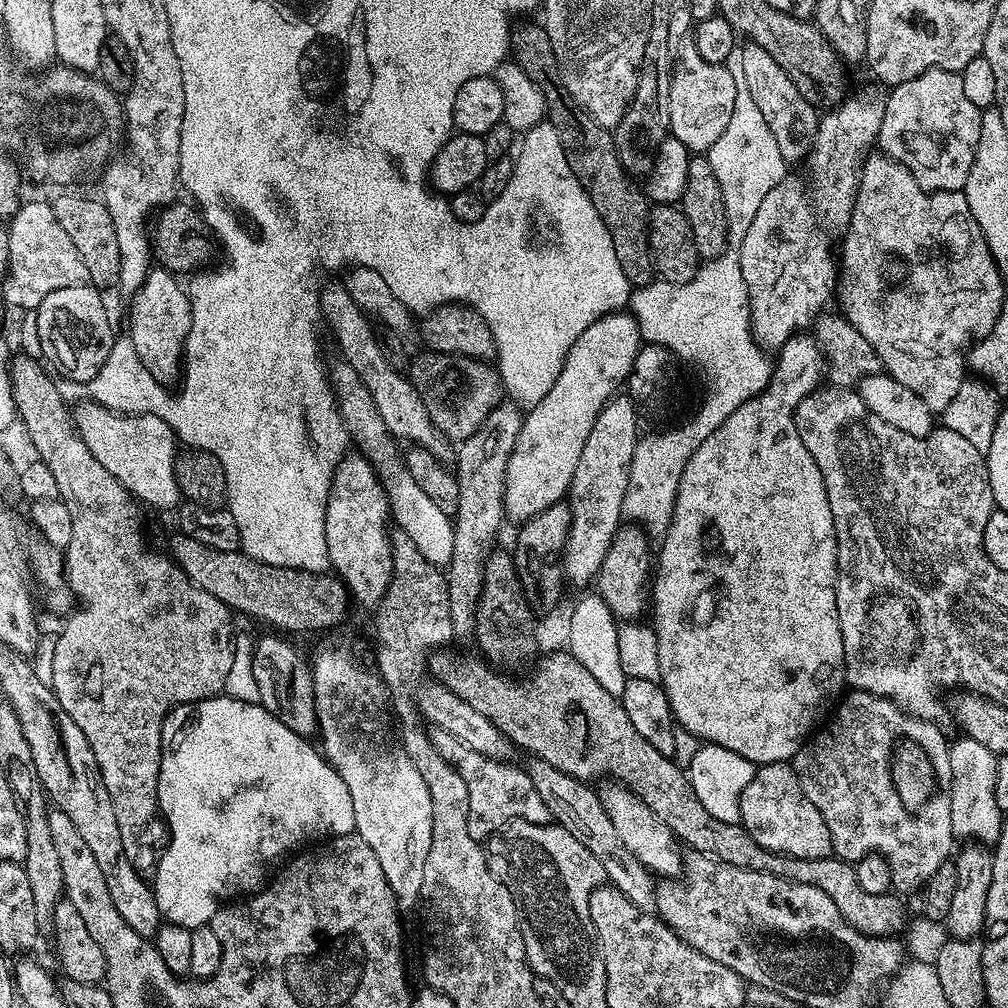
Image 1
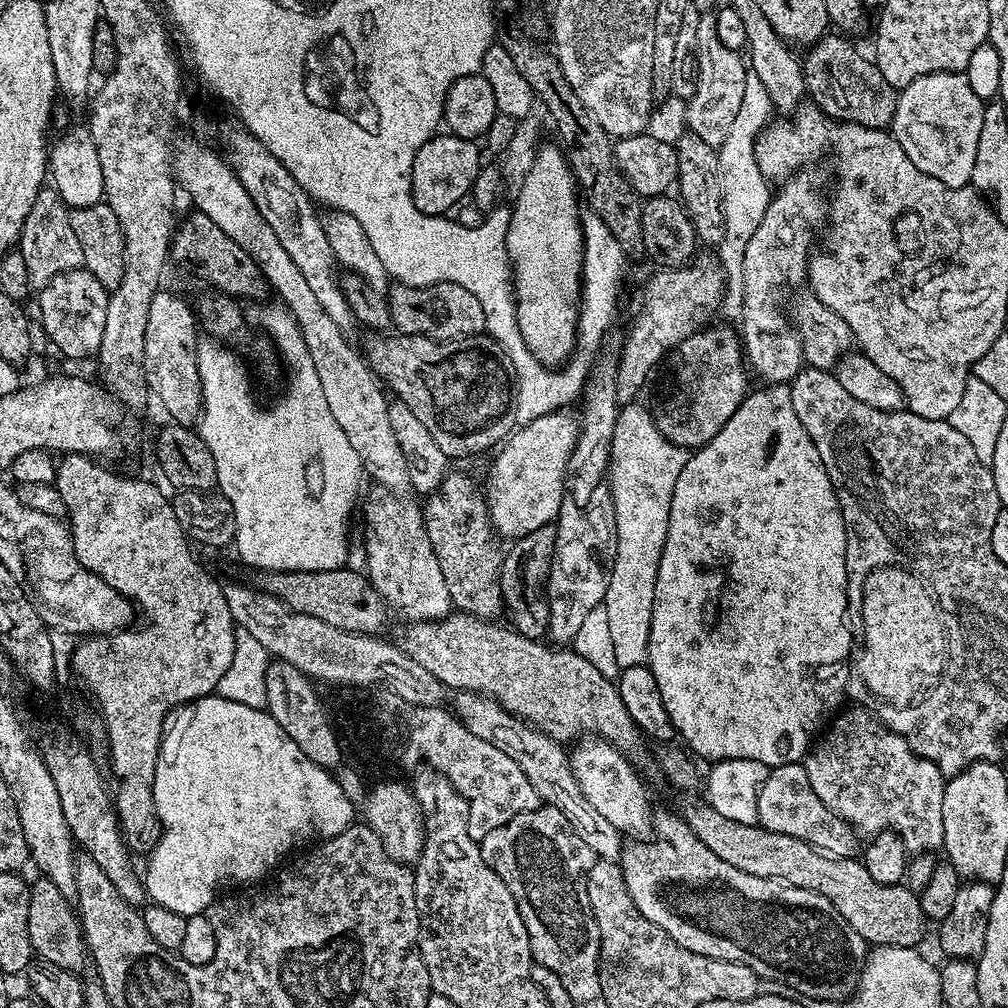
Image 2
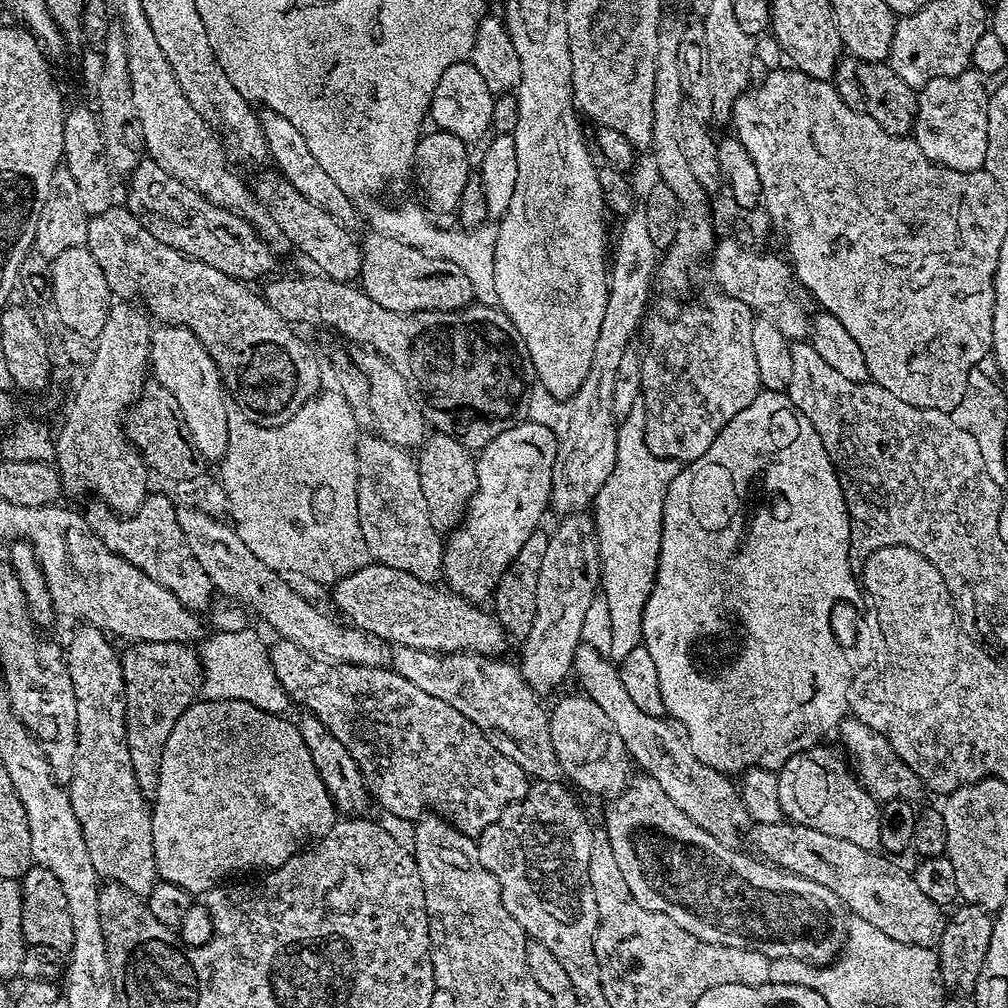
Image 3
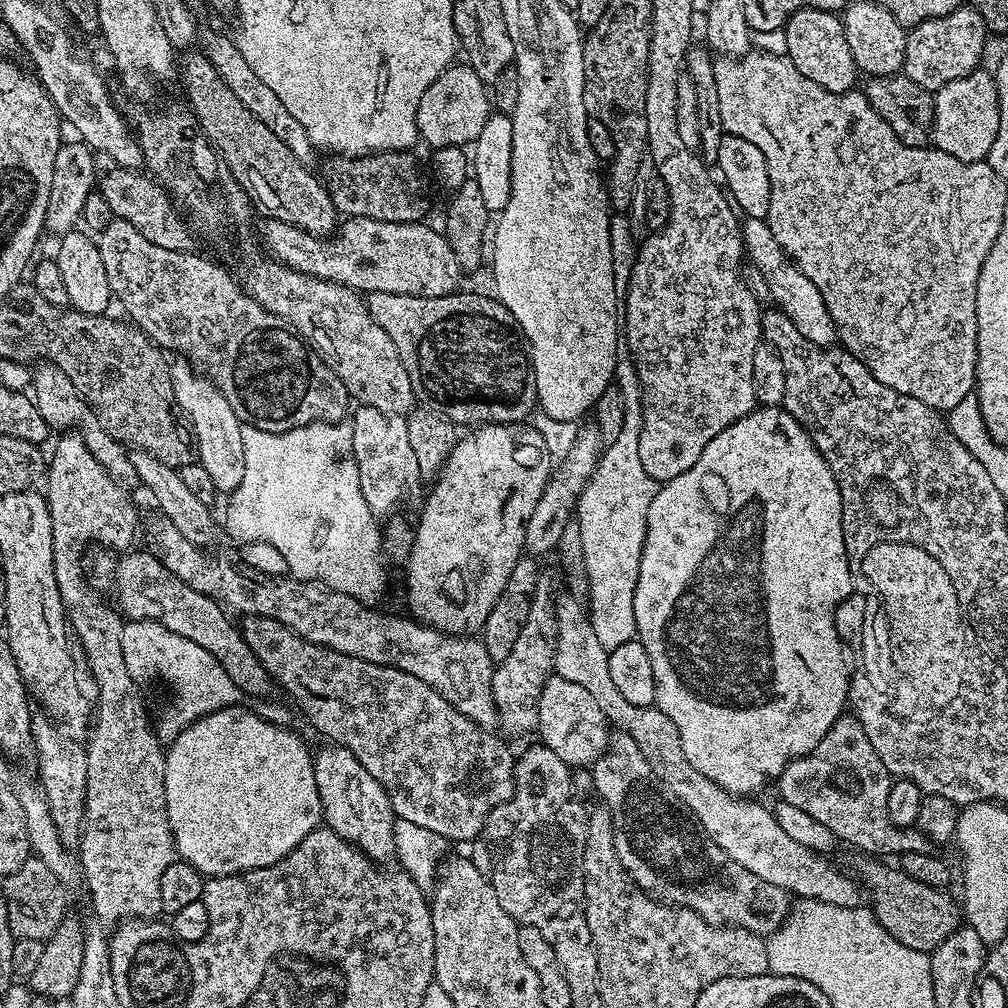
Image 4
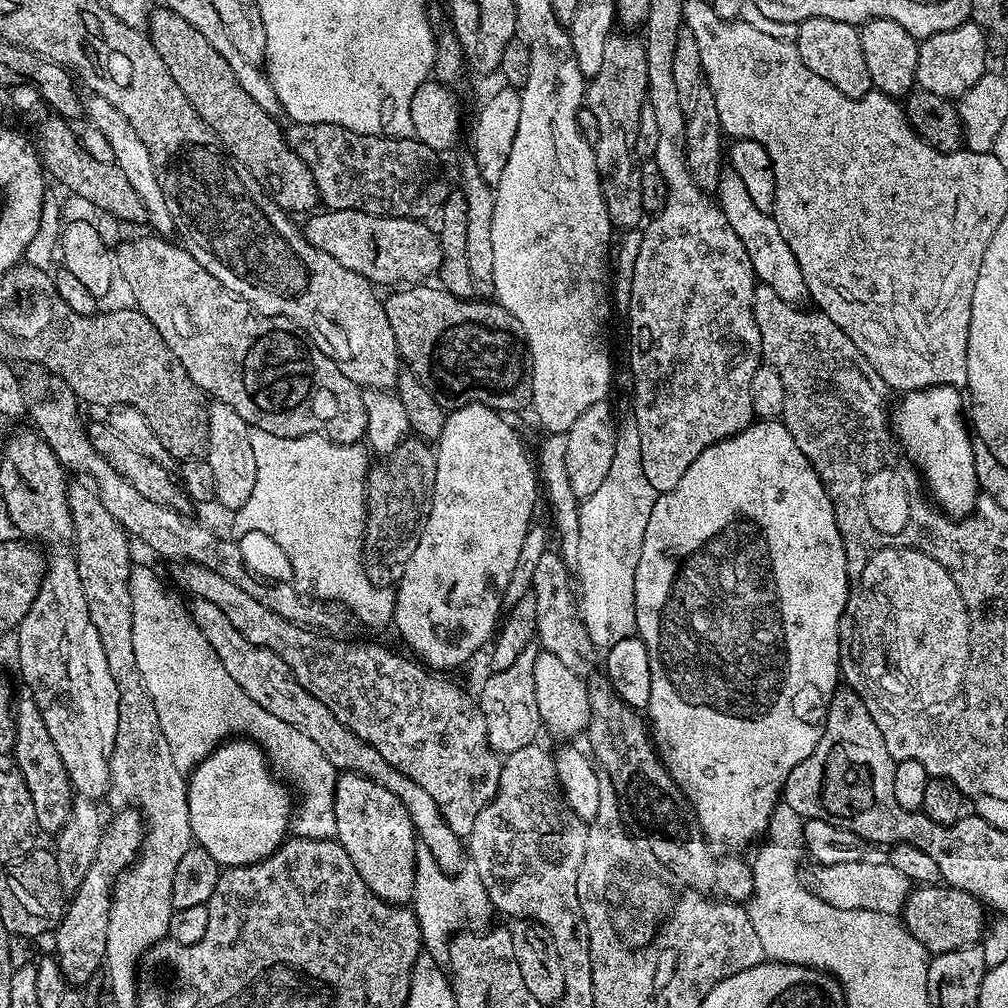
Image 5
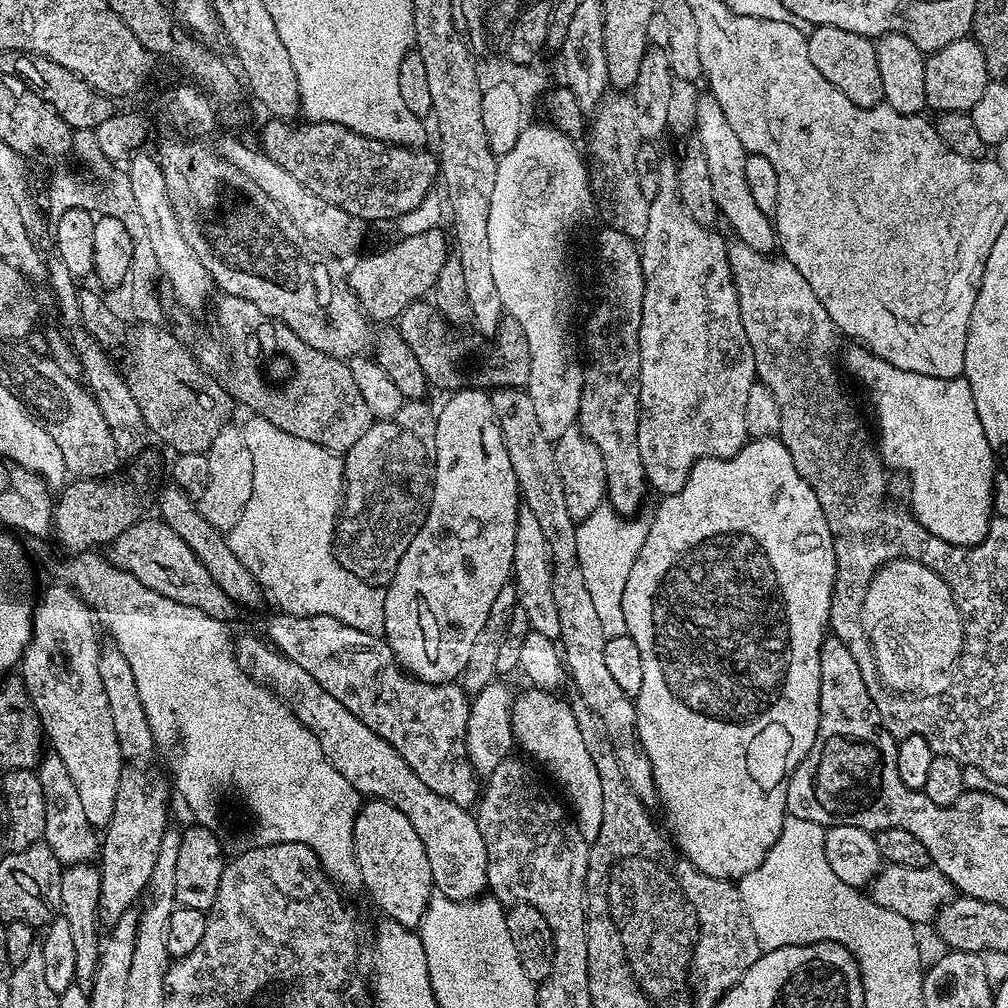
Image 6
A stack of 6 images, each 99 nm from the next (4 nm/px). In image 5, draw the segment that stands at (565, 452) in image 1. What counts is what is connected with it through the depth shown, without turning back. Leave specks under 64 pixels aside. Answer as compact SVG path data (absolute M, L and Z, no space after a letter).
M467 404L461 408L451 409L444 417L444 425L442 426L442 434L440 439L435 441L434 447L436 450L436 485L434 486L434 494L432 495L432 505L428 511L428 517L424 523L424 528L420 531L420 537L418 538L418 546L414 546L414 554L410 554L410 562L406 562L406 570L402 570L402 578L400 579L399 584L395 585L394 591L396 593L396 605L394 606L394 618L392 619L392 624L396 632L405 640L406 643L412 647L411 655L418 658L421 665L427 666L432 670L440 670L436 668L458 668L462 664L466 663L480 647L487 645L489 641L493 639L494 633L498 628L498 621L502 616L502 609L504 608L504 591L506 586L510 582L510 574L514 574L514 566L518 563L518 554L522 550L522 538L526 538L530 525L533 523L534 517L532 517L532 511L536 508L536 488L538 492L538 468L534 463L533 457L532 460L528 457L528 452L524 449L524 444L522 441L516 437L516 432L507 424L505 417L499 412L495 412L493 408L487 408L481 404Z

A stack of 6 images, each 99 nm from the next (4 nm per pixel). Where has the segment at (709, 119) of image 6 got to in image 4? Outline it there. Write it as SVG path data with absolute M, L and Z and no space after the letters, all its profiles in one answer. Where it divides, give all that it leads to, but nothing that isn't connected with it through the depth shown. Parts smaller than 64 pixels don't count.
M747 218L743 221L742 231L744 233L744 250L751 267L760 272L762 278L768 283L768 296L773 300L775 307L790 322L794 322L796 329L802 334L802 338L810 338L823 348L831 348L837 343L838 333L834 318L830 318L830 310L826 310L826 302L822 302L822 294L818 294L818 286L798 270L798 266L778 246L774 234L770 234L770 226L767 220L758 218Z

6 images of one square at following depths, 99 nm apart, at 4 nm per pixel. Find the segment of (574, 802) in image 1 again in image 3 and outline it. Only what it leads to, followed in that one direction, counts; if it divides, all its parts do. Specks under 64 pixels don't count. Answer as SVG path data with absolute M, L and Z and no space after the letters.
M397 647L390 652L392 671L474 722L474 726L484 732L484 737L498 751L506 754L510 762L518 762L529 778L533 781L559 781L562 773L551 742L549 713L540 705L541 697L524 681L519 667L515 663L505 662L502 658L478 656L470 652L437 654Z

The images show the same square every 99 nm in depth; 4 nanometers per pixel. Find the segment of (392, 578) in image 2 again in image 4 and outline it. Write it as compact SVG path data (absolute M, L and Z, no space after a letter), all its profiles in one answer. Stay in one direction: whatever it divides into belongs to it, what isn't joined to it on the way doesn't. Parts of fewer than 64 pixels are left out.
M362 404L351 413L350 423L352 453L358 466L358 482L362 486L366 506L370 506L378 518L395 517L399 513L396 511L422 485L418 462L414 458L414 449L410 447L410 437L406 431L406 419L394 414L382 414L382 410L374 410L374 406Z

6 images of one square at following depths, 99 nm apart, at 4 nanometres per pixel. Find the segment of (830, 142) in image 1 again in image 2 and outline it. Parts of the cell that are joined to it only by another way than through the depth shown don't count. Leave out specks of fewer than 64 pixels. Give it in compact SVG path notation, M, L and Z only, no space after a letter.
M805 166L794 176L783 181L781 188L773 195L766 206L766 214L762 214L762 222L758 222L758 230L750 234L748 240L743 241L744 257L740 260L740 284L744 287L744 301L740 304L739 335L742 337L742 347L746 357L746 364L753 373L761 376L761 381L768 384L788 384L800 369L805 367L803 348L799 331L784 317L784 312L776 303L783 298L784 292L780 288L792 288L795 284L804 284L808 275L808 261L813 255L812 224L825 219L830 207L829 201L820 191L824 188L824 180L815 172L815 167Z

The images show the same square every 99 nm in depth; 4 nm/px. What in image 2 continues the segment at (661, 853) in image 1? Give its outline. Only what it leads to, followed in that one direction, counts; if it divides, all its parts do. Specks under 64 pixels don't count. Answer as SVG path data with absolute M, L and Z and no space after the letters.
M591 734L581 737L575 743L575 750L569 753L571 768L582 789L582 794L625 837L644 838L652 832L652 817L654 807L648 801L648 792L640 781L638 773L632 769L632 764L625 753L619 752L608 740L602 740Z

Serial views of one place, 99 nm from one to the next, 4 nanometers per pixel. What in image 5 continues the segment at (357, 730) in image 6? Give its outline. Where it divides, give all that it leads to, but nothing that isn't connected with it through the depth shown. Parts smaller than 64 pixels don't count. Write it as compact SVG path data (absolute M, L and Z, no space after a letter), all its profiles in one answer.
M193 599L191 603L190 615L198 626L198 630L202 632L202 638L206 638L206 642L214 650L218 662L222 662L226 674L234 682L238 682L238 686L244 691L246 698L250 698L255 704L262 706L262 710L266 710L266 714L274 714L274 718L282 718L282 722L294 726L294 730L302 730L302 734L306 734L306 738L313 740L322 749L322 754L326 754L326 758L330 758L330 762L336 769L357 772L378 782L378 786L386 786L386 790L394 793L402 802L402 806L406 806L412 819L412 825L416 828L417 837L423 847L428 848L430 854L434 854L434 862L438 862L438 866L442 866L442 870L455 873L461 867L462 861L460 859L465 859L466 848L462 843L462 838L458 834L454 834L454 830L450 830L450 826L442 818L434 798L430 798L430 794L426 794L426 790L422 790L422 786L418 786L410 778L406 778L406 774L394 770L394 766L390 766L386 762L386 758L382 758L382 754L378 754L378 750L374 750L372 746L355 736L349 728L342 726L342 722L338 722L334 718L334 714L330 714L330 710L326 710L326 706L322 706L322 702L318 702L318 698L314 698L314 694L307 692L296 681L290 666L286 666L286 662L282 662L282 658L278 658L278 654L274 654L262 646L254 646L254 642L242 638L242 634L238 634L238 630L234 630L234 626L230 626L226 614L222 614L222 610L218 610L218 606L214 606L214 602Z

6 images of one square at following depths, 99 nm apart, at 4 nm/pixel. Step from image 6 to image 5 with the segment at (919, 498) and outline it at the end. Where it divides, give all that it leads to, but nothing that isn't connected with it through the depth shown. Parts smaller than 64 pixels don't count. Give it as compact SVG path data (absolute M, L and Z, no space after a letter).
M950 386L919 388L917 392L903 393L899 399L900 405L897 406L896 412L894 408L891 413L890 423L904 455L916 465L931 499L940 511L953 518L969 516L975 509L980 484L974 474L973 437L966 427L966 400L961 389Z

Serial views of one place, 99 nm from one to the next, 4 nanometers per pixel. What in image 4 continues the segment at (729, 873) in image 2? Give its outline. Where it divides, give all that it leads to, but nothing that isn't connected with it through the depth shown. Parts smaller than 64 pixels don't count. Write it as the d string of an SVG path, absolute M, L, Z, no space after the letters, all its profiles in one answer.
M619 730L608 737L608 749L597 758L590 768L592 787L600 795L603 807L608 809L614 826L614 850L628 871L630 879L647 892L654 900L663 900L677 908L694 910L707 924L722 924L734 928L745 928L755 936L765 938L777 932L784 924L790 911L790 894L758 874L750 874L746 866L738 866L730 854L726 854L709 838L700 825L681 806L676 797L661 784L660 779L650 770L650 762L638 750L638 742L630 734Z

